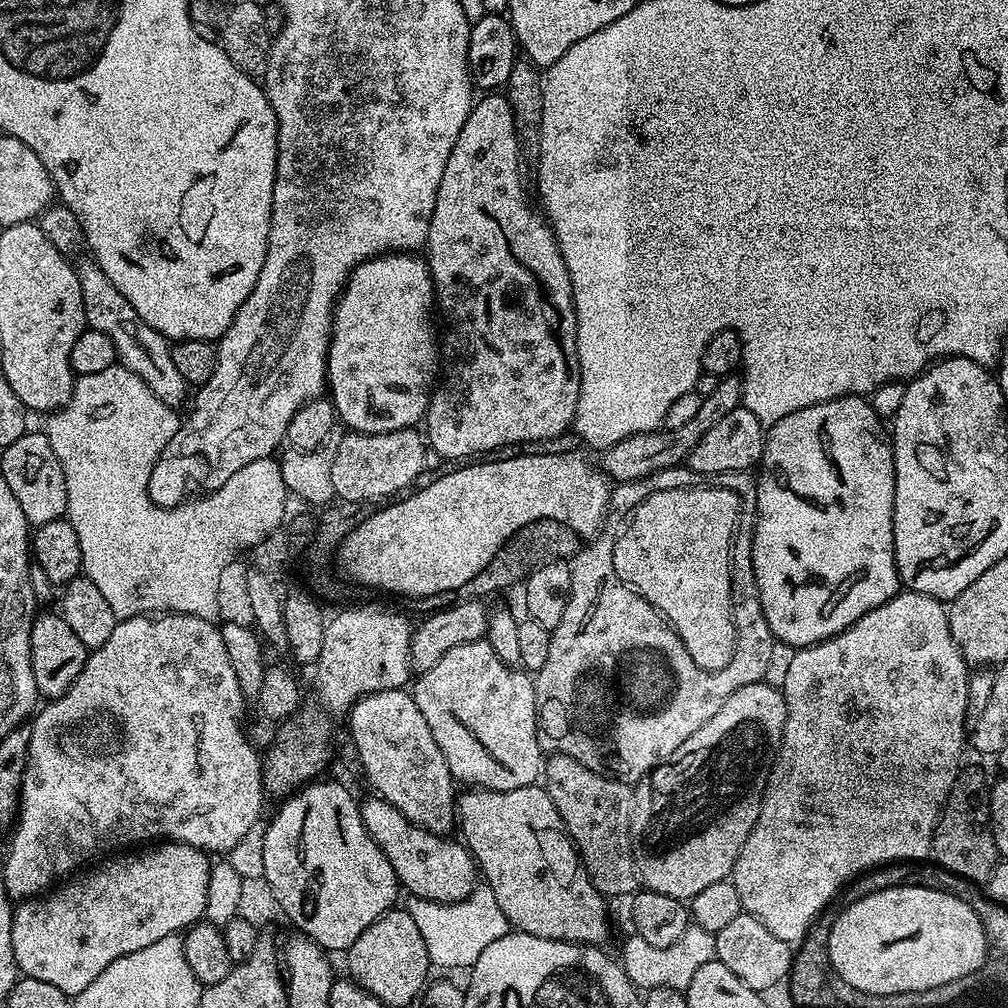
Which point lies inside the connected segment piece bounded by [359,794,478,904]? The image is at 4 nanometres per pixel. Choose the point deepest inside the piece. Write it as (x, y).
(427, 865)

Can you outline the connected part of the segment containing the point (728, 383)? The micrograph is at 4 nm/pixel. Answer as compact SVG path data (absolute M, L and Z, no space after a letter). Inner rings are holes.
M739 375L721 376L718 382L718 390L714 394L703 397L698 406L698 414L686 422L686 426L671 430L657 430L654 432L639 432L633 436L622 438L622 442L612 444L603 449L604 464L602 468L613 481L623 482L626 480L643 480L658 471L660 468L675 468L687 457L694 446L718 422L718 418L726 418L730 410L741 407L744 399L744 385Z

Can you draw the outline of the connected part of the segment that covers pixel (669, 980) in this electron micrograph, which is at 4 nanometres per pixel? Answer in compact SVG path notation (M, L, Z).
M690 924L686 933L674 942L673 946L658 948L650 946L641 936L629 935L630 938L622 948L620 965L629 981L639 989L647 990L666 986L667 988L685 991L694 973L704 966L706 962L716 958L716 935L713 932L702 930L701 927Z

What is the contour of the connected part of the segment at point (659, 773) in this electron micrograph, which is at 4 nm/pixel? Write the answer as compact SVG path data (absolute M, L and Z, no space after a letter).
M763 682L742 686L726 698L722 710L706 722L668 760L653 768L634 788L632 802L632 857L639 883L649 892L690 902L713 882L731 877L738 854L758 822L764 787L784 733L786 702L781 689Z

